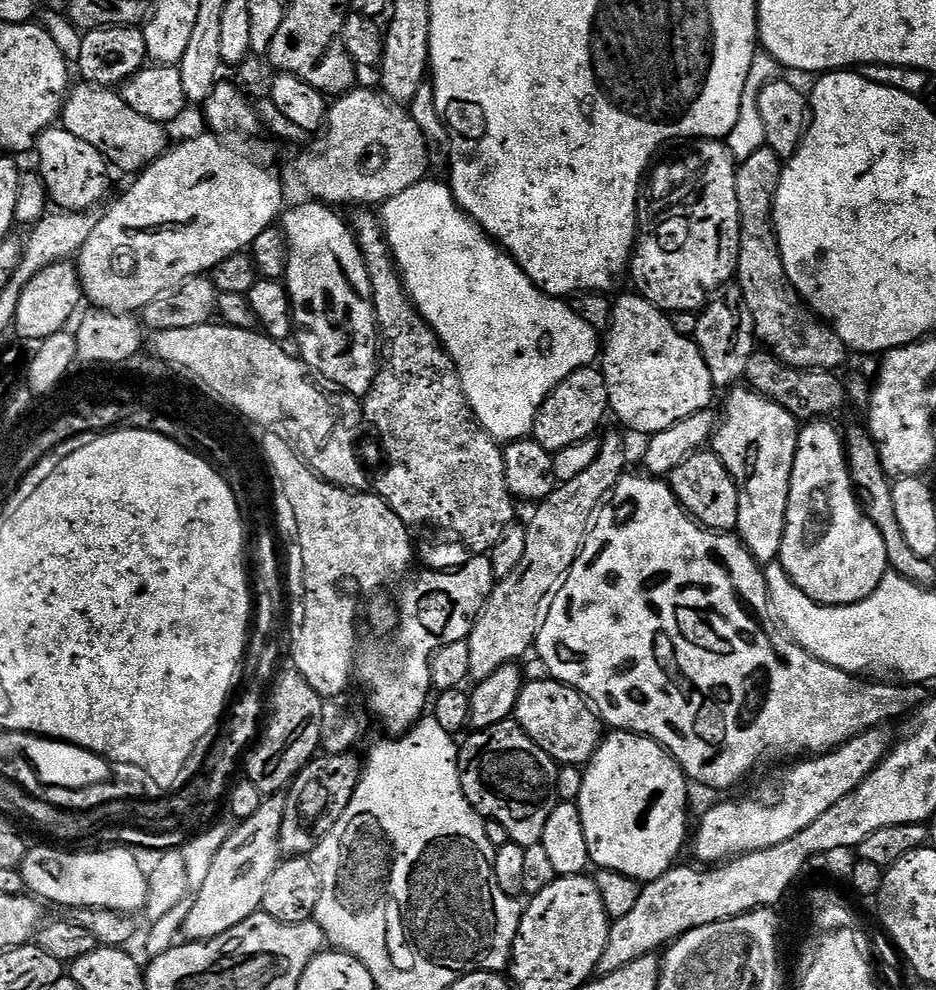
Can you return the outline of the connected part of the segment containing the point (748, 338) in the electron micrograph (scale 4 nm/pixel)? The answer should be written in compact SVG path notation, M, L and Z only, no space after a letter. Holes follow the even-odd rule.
M739 291L729 296L713 299L698 315L695 341L702 358L710 370L710 378L717 389L731 389L745 379L752 353L757 351L758 341L752 327L752 315ZM721 299L721 300L720 300Z

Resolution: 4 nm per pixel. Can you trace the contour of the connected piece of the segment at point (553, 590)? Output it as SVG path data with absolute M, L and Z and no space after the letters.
M612 432L608 437L603 437L600 453L593 465L583 474L578 474L569 484L557 487L555 494L550 499L543 501L540 508L532 516L532 521L526 524L526 554L522 554L522 563L510 578L499 581L488 595L484 609L476 618L472 626L472 633L468 635L467 642L470 646L469 677L473 681L486 680L495 674L498 669L507 664L523 661L523 656L533 651L536 636L540 632L540 625L544 623L546 614L550 614L550 606L554 606L554 598L558 598L558 590L566 582L574 562L580 557L584 548L584 540L594 523L594 517L605 503L606 497L615 488L620 477L625 475L628 456L624 453L624 440L618 433Z

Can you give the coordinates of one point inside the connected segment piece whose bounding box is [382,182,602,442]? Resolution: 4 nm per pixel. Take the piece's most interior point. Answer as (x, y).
(512, 344)

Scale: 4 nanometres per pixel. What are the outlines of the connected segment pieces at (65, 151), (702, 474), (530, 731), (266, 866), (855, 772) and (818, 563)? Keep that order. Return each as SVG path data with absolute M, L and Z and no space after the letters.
M53 126L40 133L34 152L40 155L38 171L48 191L48 199L57 209L88 212L107 194L108 161L98 150L94 150L94 146L82 142L82 138L74 138L74 134L67 132L64 127Z
M701 450L686 458L671 473L672 492L680 499L685 513L698 524L711 528L714 532L732 534L736 532L740 517L740 487L734 482L730 470L711 450Z
M529 679L520 692L514 719L520 729L560 766L584 766L600 746L602 721L581 692L559 680Z
M268 798L263 801L258 814L239 821L229 831L228 840L214 856L213 866L206 884L194 896L193 909L185 916L182 936L185 941L213 940L226 930L234 930L238 922L246 922L254 913L261 911L266 898L266 886L280 864L280 831L284 818L285 801Z
M883 727L871 728L869 732L863 732L831 752L804 758L808 760L794 765L777 780L762 785L745 800L714 805L694 830L696 856L701 860L699 863L720 866L733 858L747 856L750 852L762 852L802 834L802 830L818 822L818 818L822 818L830 806L838 806L842 798L859 788L865 778L884 761L890 751L888 736L884 732L887 731Z
M821 418L805 423L801 427L800 437L798 438L798 454L794 458L794 470L790 478L790 498L788 499L786 526L784 527L784 537L782 538L778 562L784 567L792 583L799 586L807 596L814 598L814 602L828 604L829 606L846 606L847 604L857 604L865 600L867 596L871 596L873 590L882 582L884 573L889 571L889 567L886 556L886 542L882 540L882 534L878 530L878 526L874 526L874 522L870 522L870 518L860 507L860 501L856 498L856 490L852 487L852 475L848 469L848 455L844 453L845 437L831 424L832 422L831 419Z

